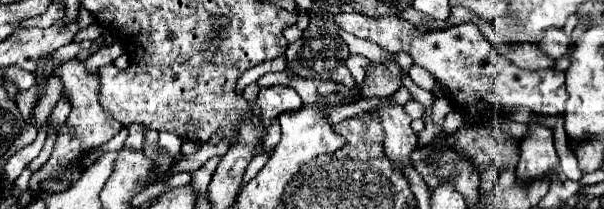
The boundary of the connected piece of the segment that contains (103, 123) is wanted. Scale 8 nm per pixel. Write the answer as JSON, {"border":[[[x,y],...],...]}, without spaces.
{"border":[[[70,60],[70,62],[62,64],[58,68],[58,76],[62,78],[64,85],[63,96],[70,98],[70,102],[72,102],[72,112],[66,118],[66,122],[60,126],[58,140],[55,142],[50,160],[32,176],[32,180],[29,180],[28,190],[31,192],[38,192],[41,182],[57,178],[67,169],[71,162],[80,162],[90,150],[106,144],[120,130],[120,122],[116,122],[114,118],[108,118],[108,114],[102,110],[102,106],[98,102],[98,96],[96,96],[96,92],[98,92],[98,76],[92,74],[92,72],[86,72],[84,62]]]}

